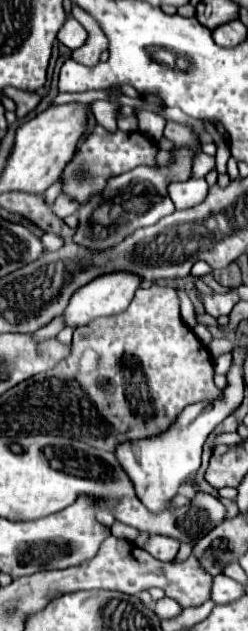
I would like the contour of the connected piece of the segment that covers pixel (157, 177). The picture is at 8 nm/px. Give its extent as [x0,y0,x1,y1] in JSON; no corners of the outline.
[72,122,198,250]

